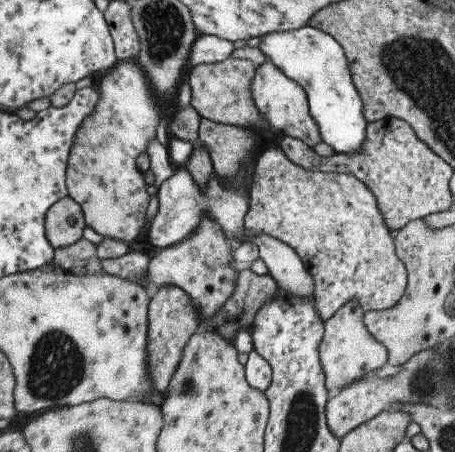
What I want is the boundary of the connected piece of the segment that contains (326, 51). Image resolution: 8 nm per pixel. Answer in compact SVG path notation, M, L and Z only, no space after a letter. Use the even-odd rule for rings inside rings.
M307 25L261 36L258 48L275 67L305 90L310 114L318 123L322 141L333 146L337 154L358 152L364 142L368 123L362 114L363 102L354 86L341 45L323 30Z

